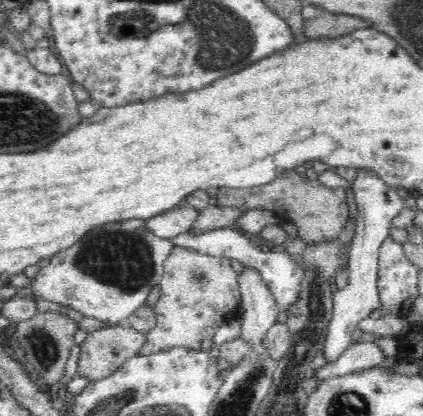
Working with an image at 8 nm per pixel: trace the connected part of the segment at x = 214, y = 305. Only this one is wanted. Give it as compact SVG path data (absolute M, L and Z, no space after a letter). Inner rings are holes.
M175 246L166 258L165 272L159 283L160 298L154 306L157 324L147 333L139 354L156 354L174 347L200 351L202 340L213 339L222 326L236 320L242 298L238 278L230 259Z

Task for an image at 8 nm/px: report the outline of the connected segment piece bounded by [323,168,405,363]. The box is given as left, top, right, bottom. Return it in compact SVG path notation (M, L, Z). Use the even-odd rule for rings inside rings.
M356 169L358 176L353 181L353 194L357 204L358 218L355 228L355 237L349 252L348 285L339 289L333 297L333 316L329 323L323 354L327 362L334 362L342 352L351 345L352 334L357 330L358 324L374 312L383 311L383 316L390 316L380 302L377 290L379 248L390 235L392 219L401 215L405 208L398 191L386 184L386 181L373 172L373 170Z

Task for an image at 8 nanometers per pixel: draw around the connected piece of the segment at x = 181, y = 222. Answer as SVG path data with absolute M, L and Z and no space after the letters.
M177 206L146 219L148 230L162 238L174 238L180 232L191 230L201 210L192 206Z

